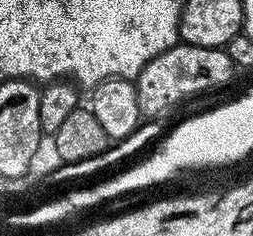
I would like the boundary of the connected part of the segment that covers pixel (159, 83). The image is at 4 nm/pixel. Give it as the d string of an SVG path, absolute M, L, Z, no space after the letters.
M183 41L177 42L175 47L166 49L158 57L150 60L142 69L142 73L136 76L134 82L138 89L138 109L145 120L159 120L161 118L159 115L166 114L171 107L178 106L183 99L192 99L203 91L212 91L215 87L226 86L231 81L232 74L234 74L234 68L227 50L218 47L199 47Z

